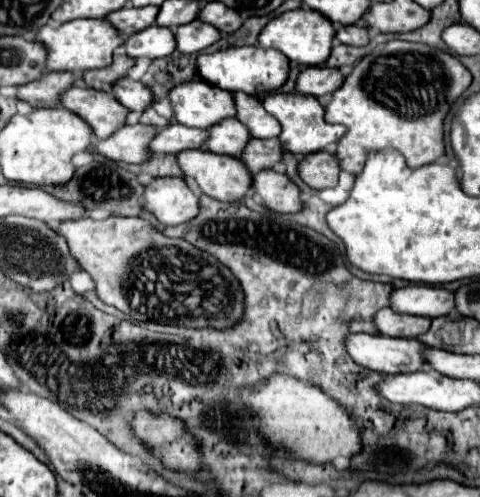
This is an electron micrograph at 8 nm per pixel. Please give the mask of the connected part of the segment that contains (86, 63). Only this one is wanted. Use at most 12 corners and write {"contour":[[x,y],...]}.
{"contour":[[109,20],[43,26],[49,72],[111,64],[123,44]]}

